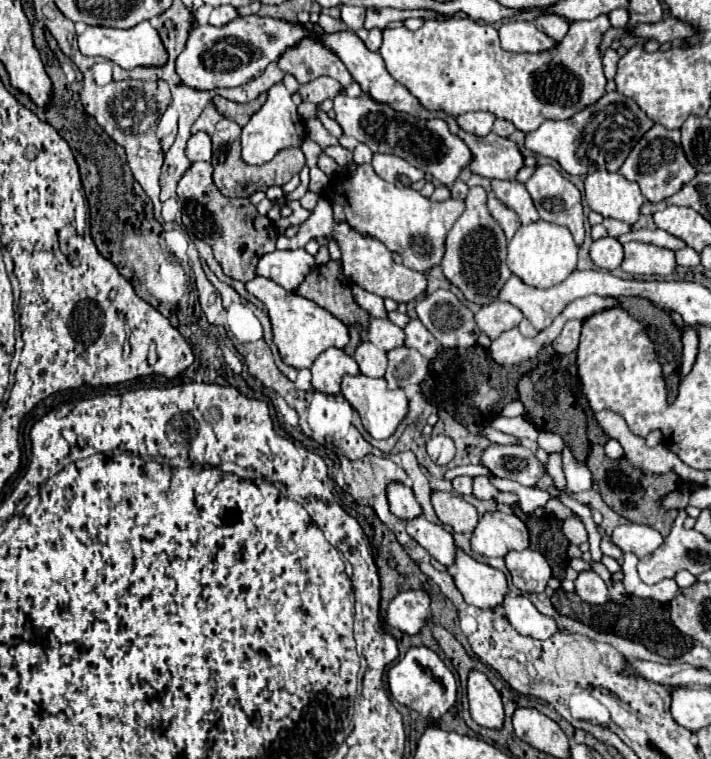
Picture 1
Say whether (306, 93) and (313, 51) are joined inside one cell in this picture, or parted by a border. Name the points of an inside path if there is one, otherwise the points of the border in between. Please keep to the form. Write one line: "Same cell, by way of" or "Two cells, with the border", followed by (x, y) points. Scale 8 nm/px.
Two cells, with the border (301, 84), (311, 83), (312, 81), (314, 81), (314, 79), (326, 76), (331, 77), (336, 81), (339, 81), (345, 88)

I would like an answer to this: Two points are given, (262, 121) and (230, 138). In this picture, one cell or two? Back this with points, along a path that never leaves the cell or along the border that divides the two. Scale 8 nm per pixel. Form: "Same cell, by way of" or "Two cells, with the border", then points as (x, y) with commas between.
Two cells, with the border (242, 128), (242, 159), (250, 165), (264, 166), (284, 149), (301, 148)

